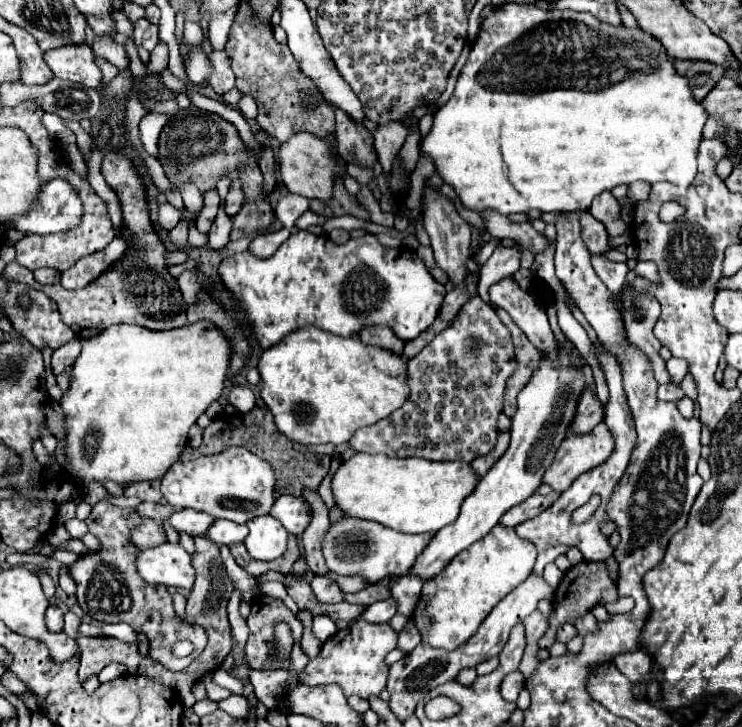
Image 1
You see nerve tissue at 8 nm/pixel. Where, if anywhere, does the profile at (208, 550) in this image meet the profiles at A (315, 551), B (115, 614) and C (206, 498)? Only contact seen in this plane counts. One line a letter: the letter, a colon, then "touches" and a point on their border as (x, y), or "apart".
A: apart
B: touches (196, 656)
C: apart

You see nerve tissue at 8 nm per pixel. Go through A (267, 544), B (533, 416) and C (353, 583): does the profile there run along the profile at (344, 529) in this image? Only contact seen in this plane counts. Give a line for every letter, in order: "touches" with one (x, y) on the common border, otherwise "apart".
A: apart
B: touches (419, 554)
C: touches (355, 575)

